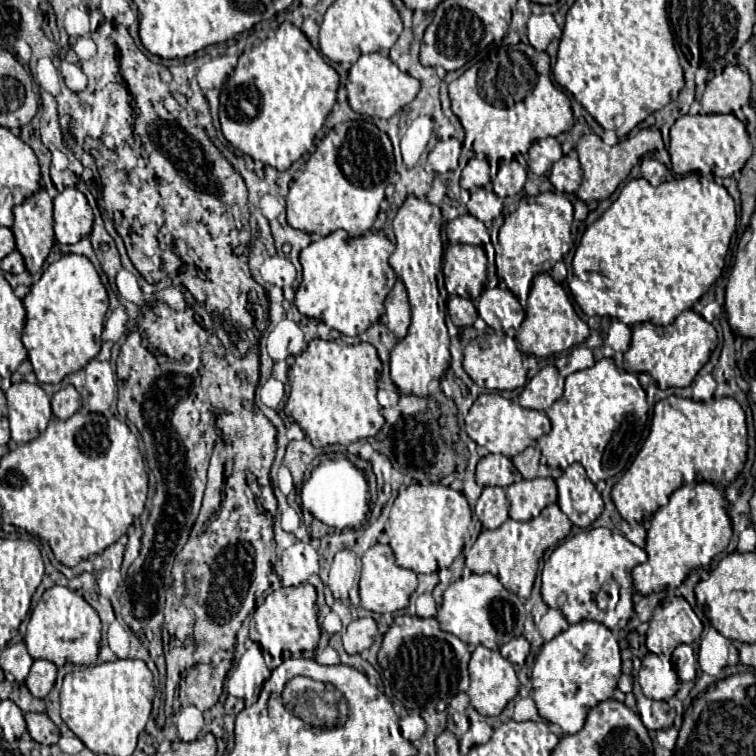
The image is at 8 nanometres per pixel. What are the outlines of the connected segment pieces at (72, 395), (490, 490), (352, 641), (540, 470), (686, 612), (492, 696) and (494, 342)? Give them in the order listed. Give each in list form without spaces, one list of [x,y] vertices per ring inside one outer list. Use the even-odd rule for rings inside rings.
[[[67,385],[65,389],[57,391],[51,397],[51,409],[57,419],[69,419],[73,413],[81,409],[81,397],[73,385]]]
[[[485,487],[477,507],[475,515],[483,523],[483,529],[497,529],[501,523],[509,519],[509,501],[501,487]]]
[[[365,617],[365,619],[355,619],[345,633],[341,635],[343,639],[343,647],[349,655],[353,653],[361,653],[363,649],[369,649],[373,643],[373,637],[377,633],[377,625],[373,621],[373,617]]]
[[[527,447],[523,453],[513,457],[513,465],[523,475],[523,479],[535,479],[537,477],[549,477],[551,469],[542,465],[539,461],[539,453],[535,447]]]
[[[673,597],[669,599],[665,605],[657,605],[657,609],[653,611],[653,617],[649,619],[649,629],[647,629],[647,649],[655,655],[667,655],[671,657],[673,649],[681,643],[693,643],[701,637],[703,631],[703,623],[701,619],[695,615],[693,607],[683,599],[683,597]]]
[[[477,647],[471,655],[471,661],[469,661],[469,675],[471,675],[471,685],[469,685],[469,699],[471,699],[471,705],[475,707],[477,713],[485,715],[485,717],[497,717],[501,715],[501,711],[505,709],[505,705],[517,695],[519,691],[519,679],[517,679],[517,673],[513,669],[513,665],[501,657],[499,651],[489,651],[485,647]]]
[[[485,333],[475,337],[463,351],[463,369],[479,387],[487,387],[490,391],[513,391],[524,387],[527,381],[527,369],[523,367],[517,342],[505,333]]]

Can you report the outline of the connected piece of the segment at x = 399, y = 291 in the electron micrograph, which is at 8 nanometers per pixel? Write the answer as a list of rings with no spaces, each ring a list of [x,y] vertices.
[[[401,279],[393,285],[385,299],[385,311],[387,311],[387,327],[401,339],[407,333],[411,311],[409,311],[409,301],[407,301],[407,289]]]

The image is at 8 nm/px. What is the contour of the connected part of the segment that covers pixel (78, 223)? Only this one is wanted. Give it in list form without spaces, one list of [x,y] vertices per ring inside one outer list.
[[[65,189],[53,199],[53,205],[57,243],[71,245],[77,243],[83,235],[91,233],[93,211],[81,191]]]

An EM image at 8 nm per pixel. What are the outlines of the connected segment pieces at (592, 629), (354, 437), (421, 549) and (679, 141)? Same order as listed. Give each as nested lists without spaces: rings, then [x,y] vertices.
[[[595,621],[571,625],[555,639],[543,643],[531,673],[533,699],[539,715],[563,729],[565,735],[583,729],[587,713],[601,701],[613,697],[621,677],[621,653],[613,633]]]
[[[313,339],[289,369],[291,393],[285,411],[303,429],[313,447],[351,445],[359,439],[373,437],[385,423],[375,397],[377,369],[381,369],[381,361],[369,343],[341,347],[335,341]]]
[[[439,483],[409,485],[397,495],[391,507],[389,525],[385,527],[397,565],[415,573],[433,573],[451,567],[455,557],[463,552],[464,543],[472,542],[473,545],[482,530],[482,525],[471,514],[473,511],[465,495],[451,491],[451,487]]]
[[[683,115],[671,127],[669,155],[677,175],[697,172],[709,180],[731,177],[751,157],[753,147],[745,129],[735,115]]]

